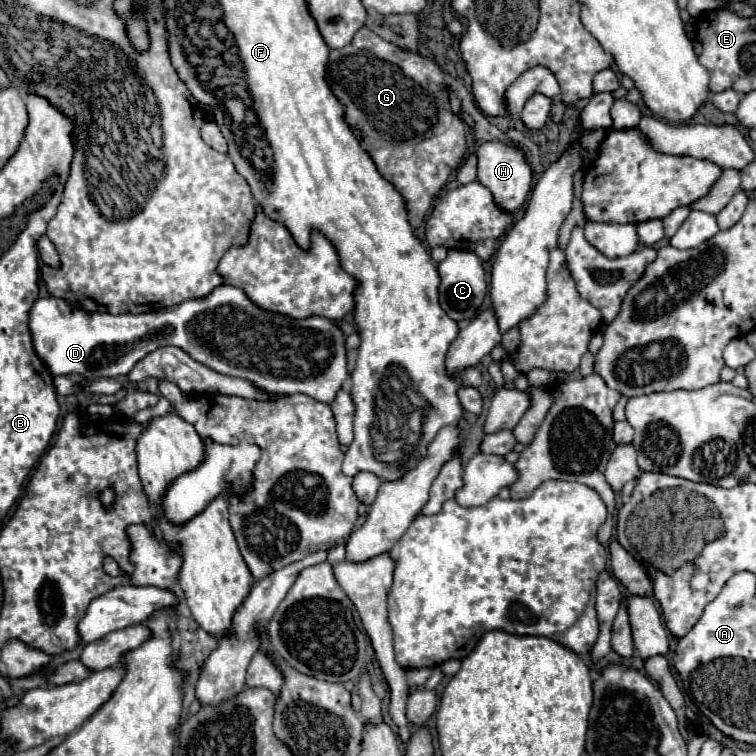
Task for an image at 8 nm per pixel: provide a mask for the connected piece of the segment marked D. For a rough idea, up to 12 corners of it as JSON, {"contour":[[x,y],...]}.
{"contour":[[234,286],[146,314],[38,298],[52,376],[126,376],[172,344],[270,394],[332,402],[346,336]]}

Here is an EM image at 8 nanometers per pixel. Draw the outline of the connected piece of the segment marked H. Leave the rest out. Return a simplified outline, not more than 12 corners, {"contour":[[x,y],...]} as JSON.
{"contour":[[502,142],[476,148],[478,180],[506,212],[532,188],[524,152]]}

